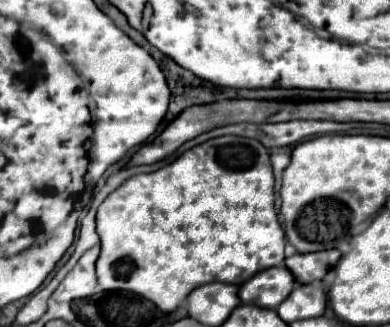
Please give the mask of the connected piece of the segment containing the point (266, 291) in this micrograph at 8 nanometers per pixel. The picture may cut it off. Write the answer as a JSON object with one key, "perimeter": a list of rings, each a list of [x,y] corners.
{"perimeter":[[[270,267],[260,271],[258,275],[250,277],[246,283],[240,285],[238,297],[242,303],[276,309],[296,287],[294,275],[286,267]]]}

